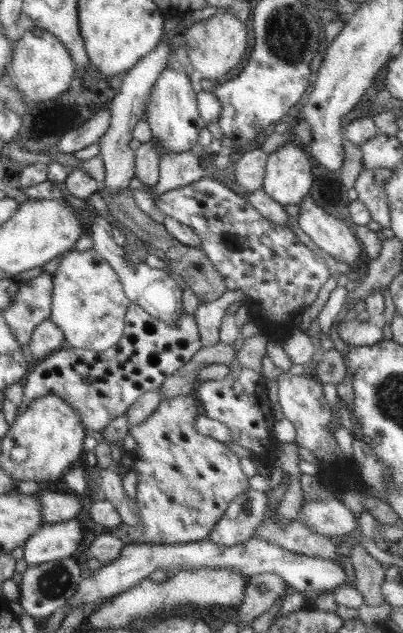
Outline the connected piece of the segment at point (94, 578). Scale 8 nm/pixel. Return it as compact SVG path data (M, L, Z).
M256 536L244 543L230 547L212 543L209 539L174 545L134 543L125 545L114 562L104 564L102 568L91 570L90 573L89 571L85 572L76 594L69 600L70 608L74 610L78 606L82 606L85 615L88 615L90 612L94 612L100 604L108 602L110 598L140 584L142 580L147 579L151 573L158 569L169 571L171 575L180 571L193 571L202 568L232 570L238 572L240 576L246 577L266 572L276 573L286 582L291 592L302 592L309 595L331 592L335 587L346 584L347 581L346 573L338 569L334 561L294 553Z

